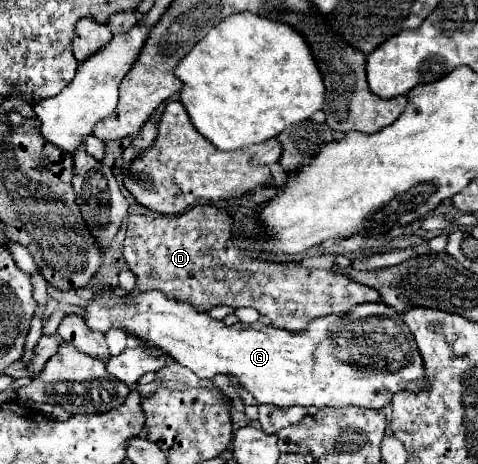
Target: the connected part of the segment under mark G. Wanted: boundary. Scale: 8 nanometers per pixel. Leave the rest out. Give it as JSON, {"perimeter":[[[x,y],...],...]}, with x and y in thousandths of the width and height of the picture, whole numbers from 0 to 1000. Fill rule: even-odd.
{"perimeter":[[[205,614],[205,627],[197,636],[197,644],[184,653],[184,662],[176,666],[176,675],[167,679],[184,705],[184,713],[205,713],[205,718],[226,718],[230,709],[251,709],[259,713],[264,722],[272,726],[285,726],[285,731],[297,731],[305,735],[314,748],[326,748],[335,752],[343,765],[351,765],[356,774],[364,774],[372,787],[397,795],[402,804],[410,804],[418,817],[448,817],[448,808],[485,808],[498,817],[498,825],[519,843],[527,847],[540,869],[569,869],[569,873],[582,873],[582,877],[607,877],[607,873],[632,873],[632,877],[724,877],[724,873],[745,873],[745,877],[770,877],[770,881],[803,881],[816,873],[820,864],[820,851],[833,847],[833,843],[879,843],[879,830],[887,830],[887,800],[883,800],[883,769],[870,752],[870,739],[866,739],[866,726],[858,718],[858,709],[845,700],[841,683],[812,657],[803,657],[799,649],[791,653],[766,653],[774,657],[774,675],[766,679],[753,679],[741,662],[741,675],[732,679],[682,679],[682,683],[665,683],[665,688],[653,688],[636,713],[623,713],[623,718],[607,718],[598,709],[582,709],[582,705],[569,705],[569,700],[552,700],[544,692],[519,700],[519,696],[490,696],[490,700],[469,700],[464,692],[452,692],[444,688],[435,675],[423,675],[414,670],[406,657],[389,653],[389,649],[372,649],[372,644],[351,644],[339,627],[305,627],[305,631],[289,631],[289,636],[247,636],[238,627],[234,614]],[[707,722],[741,722],[741,782],[728,782],[728,778],[711,778],[707,769],[707,756],[711,756],[711,739],[703,744],[699,726]]]}

